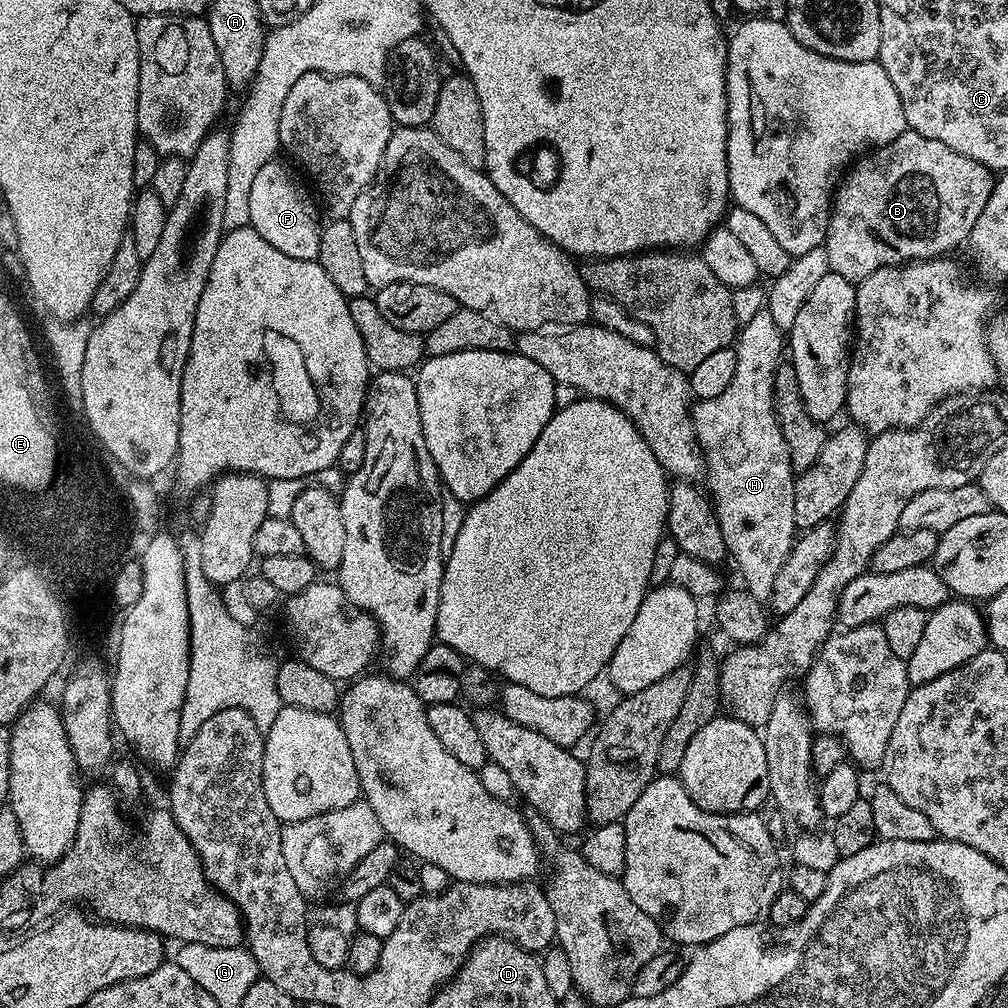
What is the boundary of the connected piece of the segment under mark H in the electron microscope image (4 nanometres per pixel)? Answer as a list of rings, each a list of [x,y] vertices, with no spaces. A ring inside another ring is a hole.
[[[765,310],[742,325],[734,347],[736,365],[730,386],[718,398],[696,400],[690,411],[696,443],[704,453],[707,491],[722,530],[724,547],[731,550],[731,559],[733,556],[744,560],[740,564],[743,587],[764,602],[771,597],[774,578],[778,578],[778,570],[782,570],[788,557],[787,547],[772,547],[783,540],[795,541],[798,536],[794,514],[796,476],[772,405],[774,370],[782,363],[780,351],[785,351],[786,340]],[[743,544],[752,548],[740,548]],[[759,544],[764,548],[756,548]]]

